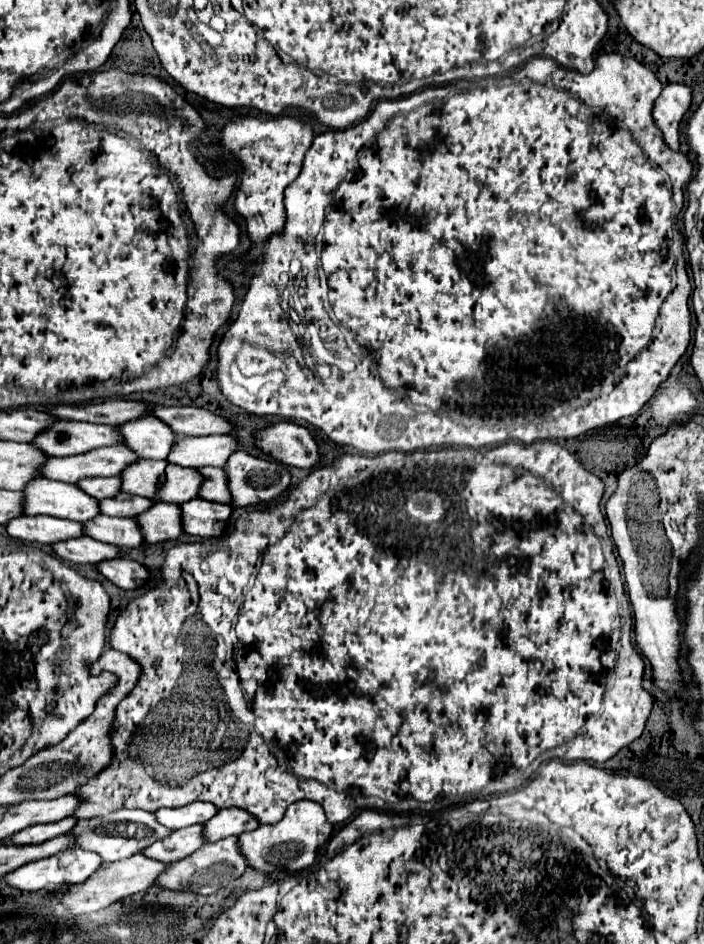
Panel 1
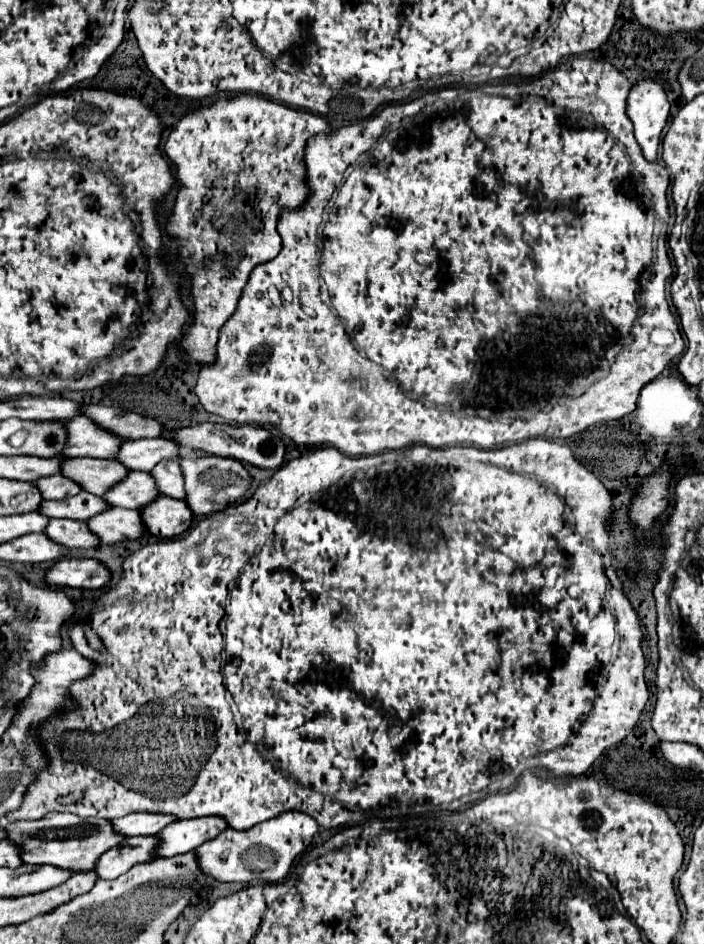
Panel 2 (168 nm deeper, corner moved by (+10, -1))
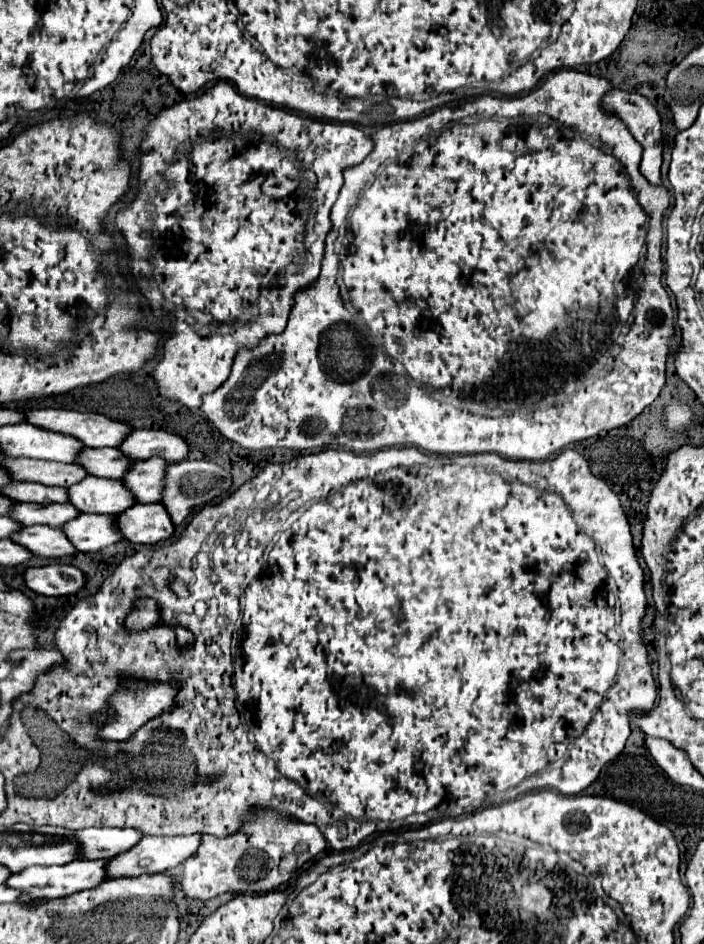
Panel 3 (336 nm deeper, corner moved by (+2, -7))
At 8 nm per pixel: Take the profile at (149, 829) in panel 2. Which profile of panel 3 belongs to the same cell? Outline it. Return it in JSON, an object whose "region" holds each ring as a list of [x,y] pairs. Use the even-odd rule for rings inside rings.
{"region":[[[88,827],[72,833],[76,843],[80,843],[78,859],[110,859],[118,853],[134,847],[144,835],[136,829],[118,827]]]}

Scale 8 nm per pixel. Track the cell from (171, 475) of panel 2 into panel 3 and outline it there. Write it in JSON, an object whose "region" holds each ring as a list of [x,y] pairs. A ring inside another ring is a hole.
{"region":[[[160,457],[134,461],[130,471],[124,473],[120,481],[124,481],[124,487],[128,485],[128,491],[132,491],[136,503],[158,503],[162,499],[164,469],[166,461]]]}

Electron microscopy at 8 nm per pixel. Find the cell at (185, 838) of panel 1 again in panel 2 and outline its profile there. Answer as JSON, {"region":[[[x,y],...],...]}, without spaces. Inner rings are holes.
{"region":[[[158,835],[128,837],[122,845],[106,851],[94,869],[100,879],[116,879],[126,873],[132,865],[156,859],[156,845],[160,845]]]}

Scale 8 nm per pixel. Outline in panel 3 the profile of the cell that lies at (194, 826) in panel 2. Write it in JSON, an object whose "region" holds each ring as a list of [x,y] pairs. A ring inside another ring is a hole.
{"region":[[[198,833],[180,837],[144,837],[136,847],[114,855],[108,861],[108,879],[164,873],[188,859],[198,845]]]}

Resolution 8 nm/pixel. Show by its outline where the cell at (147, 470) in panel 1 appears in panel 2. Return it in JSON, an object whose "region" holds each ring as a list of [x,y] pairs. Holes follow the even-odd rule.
{"region":[[[76,457],[66,459],[62,465],[62,475],[72,477],[76,483],[82,485],[88,493],[104,495],[116,481],[122,481],[130,473],[120,465],[116,459],[90,459],[90,457]]]}

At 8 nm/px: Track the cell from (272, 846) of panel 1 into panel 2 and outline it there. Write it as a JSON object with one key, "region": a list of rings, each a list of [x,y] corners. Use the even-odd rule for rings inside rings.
{"region":[[[302,811],[280,813],[280,817],[272,817],[272,821],[264,821],[264,825],[254,825],[246,831],[226,829],[220,837],[206,841],[196,849],[198,863],[208,877],[228,883],[250,883],[254,879],[264,881],[282,881],[294,859],[306,851],[312,843],[318,825],[312,817]]]}

